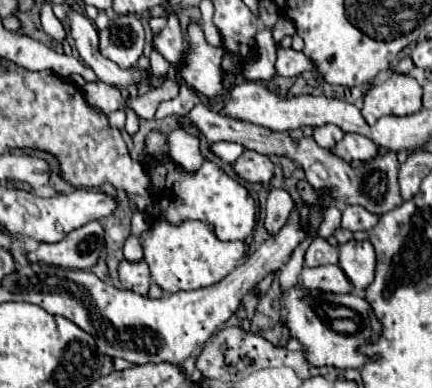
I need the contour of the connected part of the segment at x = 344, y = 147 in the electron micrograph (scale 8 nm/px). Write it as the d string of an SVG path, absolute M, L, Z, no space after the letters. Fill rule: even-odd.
M346 134L344 140L334 146L334 154L346 162L366 162L378 156L378 146L362 134Z

